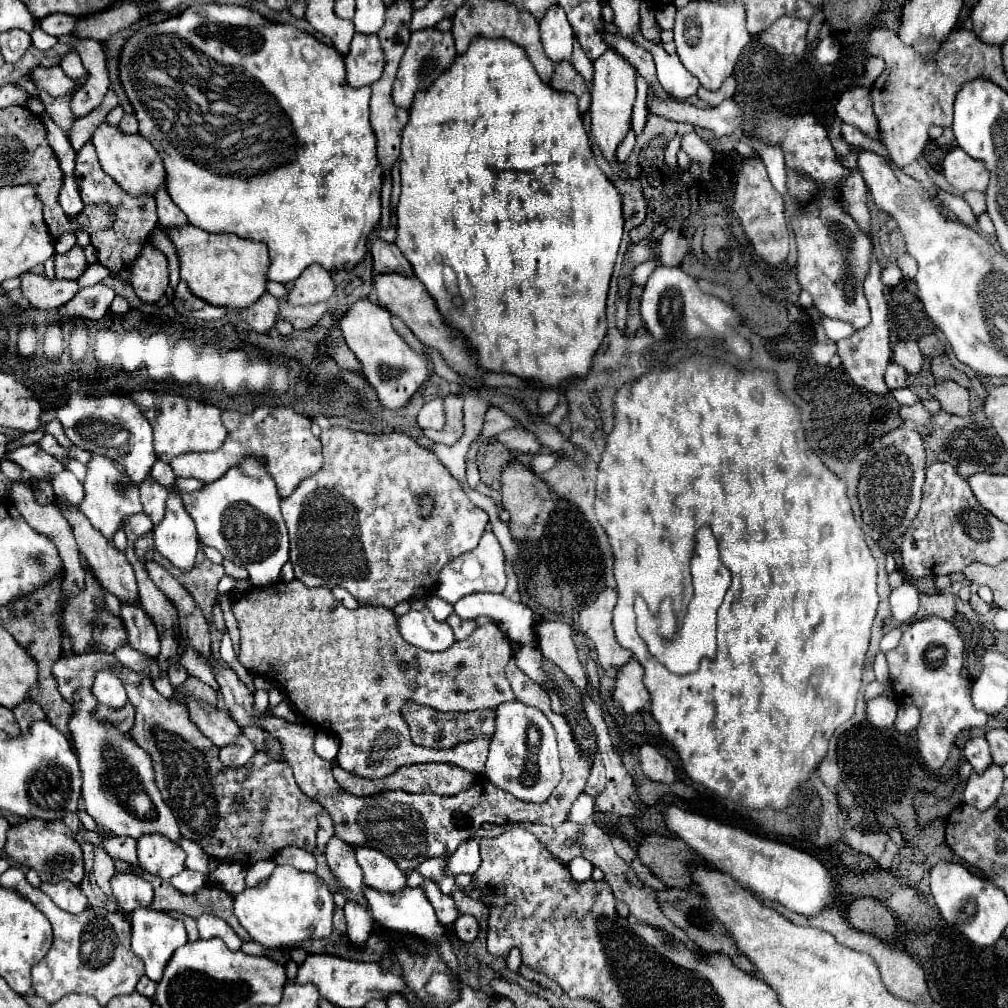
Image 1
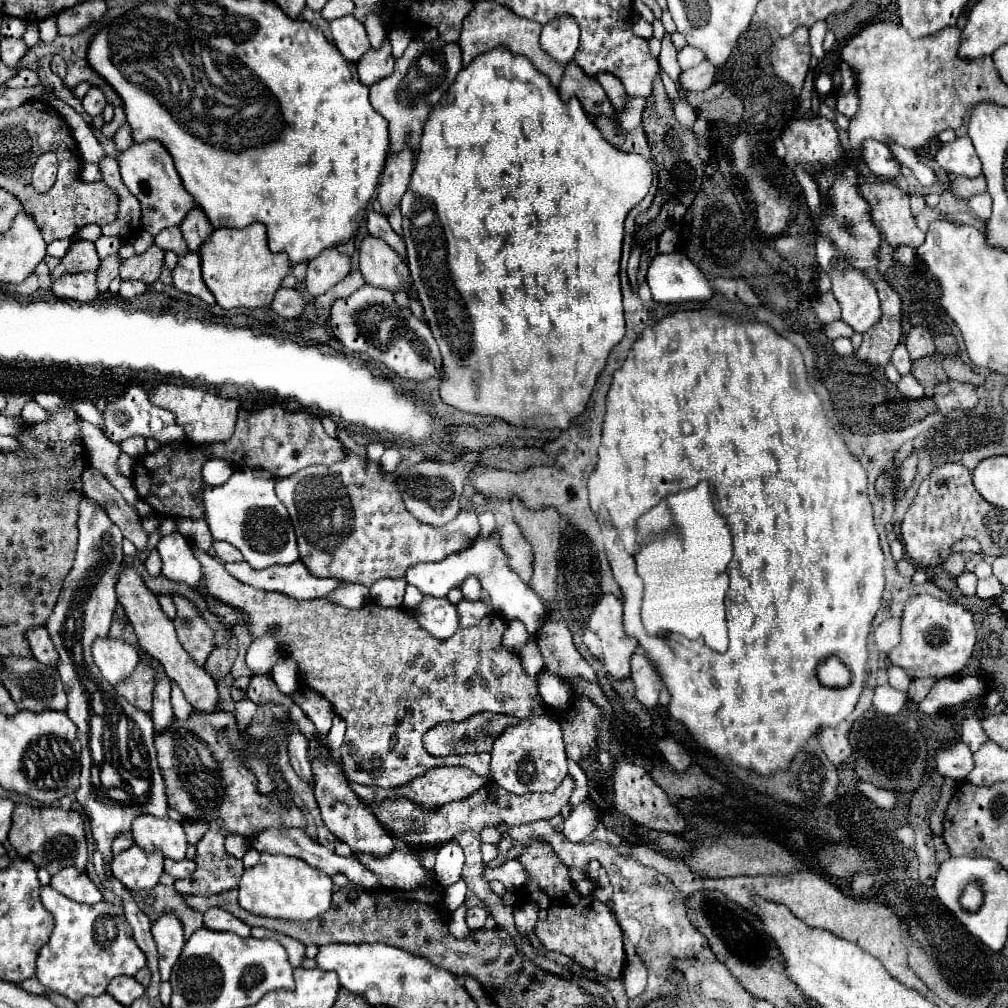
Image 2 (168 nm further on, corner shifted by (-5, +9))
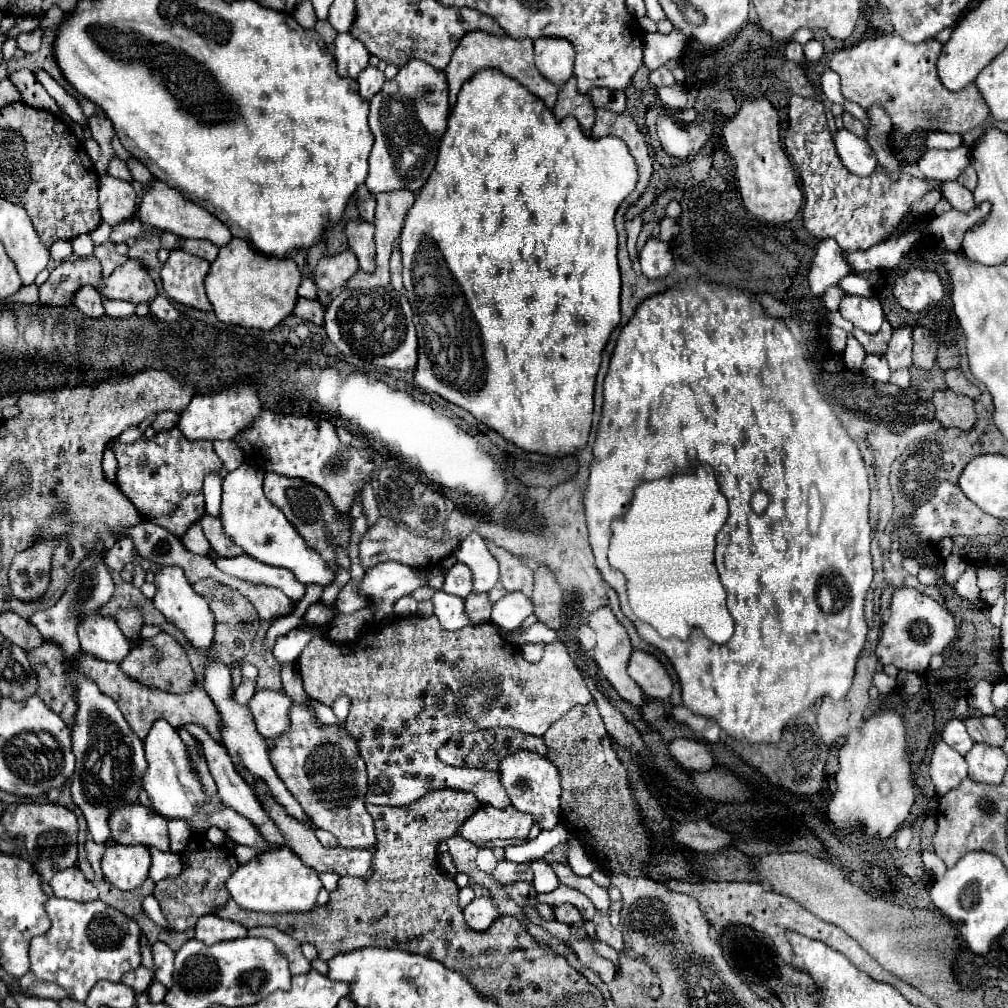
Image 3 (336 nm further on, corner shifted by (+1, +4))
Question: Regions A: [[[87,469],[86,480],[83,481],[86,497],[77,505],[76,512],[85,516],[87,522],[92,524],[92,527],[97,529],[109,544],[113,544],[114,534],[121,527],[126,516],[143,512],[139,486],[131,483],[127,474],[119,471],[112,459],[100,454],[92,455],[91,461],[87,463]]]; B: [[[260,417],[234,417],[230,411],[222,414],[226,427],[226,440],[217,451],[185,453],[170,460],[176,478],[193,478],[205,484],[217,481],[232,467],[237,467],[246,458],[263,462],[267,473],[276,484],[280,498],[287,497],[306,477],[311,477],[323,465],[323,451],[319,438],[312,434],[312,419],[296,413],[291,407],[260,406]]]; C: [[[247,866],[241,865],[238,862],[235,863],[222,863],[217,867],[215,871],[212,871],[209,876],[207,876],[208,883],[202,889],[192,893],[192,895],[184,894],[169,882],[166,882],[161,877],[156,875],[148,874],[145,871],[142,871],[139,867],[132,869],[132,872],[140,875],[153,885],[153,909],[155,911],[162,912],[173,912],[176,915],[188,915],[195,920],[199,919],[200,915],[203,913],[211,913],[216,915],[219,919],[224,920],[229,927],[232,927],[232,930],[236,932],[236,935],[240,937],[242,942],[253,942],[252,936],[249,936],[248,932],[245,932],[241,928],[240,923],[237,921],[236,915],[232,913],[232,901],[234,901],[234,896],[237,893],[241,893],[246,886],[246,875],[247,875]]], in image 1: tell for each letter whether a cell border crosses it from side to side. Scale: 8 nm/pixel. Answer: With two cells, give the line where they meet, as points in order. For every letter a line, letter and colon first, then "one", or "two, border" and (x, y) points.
A: one
B: one
C: two, border (208, 883), (212, 882), (218, 885), (233, 896)

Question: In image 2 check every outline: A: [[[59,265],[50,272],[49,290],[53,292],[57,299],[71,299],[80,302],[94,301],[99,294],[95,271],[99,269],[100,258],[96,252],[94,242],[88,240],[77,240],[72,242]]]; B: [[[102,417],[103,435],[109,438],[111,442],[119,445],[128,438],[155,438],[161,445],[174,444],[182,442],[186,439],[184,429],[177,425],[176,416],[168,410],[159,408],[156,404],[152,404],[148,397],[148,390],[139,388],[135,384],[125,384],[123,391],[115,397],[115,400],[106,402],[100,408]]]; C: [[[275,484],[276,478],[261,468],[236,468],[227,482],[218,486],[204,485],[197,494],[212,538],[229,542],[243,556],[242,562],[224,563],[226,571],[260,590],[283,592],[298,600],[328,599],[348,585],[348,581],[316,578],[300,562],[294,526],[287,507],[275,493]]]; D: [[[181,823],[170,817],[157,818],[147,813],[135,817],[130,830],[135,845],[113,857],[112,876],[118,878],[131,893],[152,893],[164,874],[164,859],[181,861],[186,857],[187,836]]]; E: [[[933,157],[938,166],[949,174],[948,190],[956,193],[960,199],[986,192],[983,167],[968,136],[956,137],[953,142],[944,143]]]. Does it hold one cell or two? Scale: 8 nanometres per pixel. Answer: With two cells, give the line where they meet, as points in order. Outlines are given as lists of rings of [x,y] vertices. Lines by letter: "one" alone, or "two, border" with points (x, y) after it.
A: two, border (94, 271), (64, 273), (51, 277)
B: one
C: two, border (299, 560), (261, 568), (253, 567), (244, 561)
D: two, border (135, 845), (148, 852), (157, 851), (164, 858)
E: two, border (982, 173), (974, 177), (949, 175)

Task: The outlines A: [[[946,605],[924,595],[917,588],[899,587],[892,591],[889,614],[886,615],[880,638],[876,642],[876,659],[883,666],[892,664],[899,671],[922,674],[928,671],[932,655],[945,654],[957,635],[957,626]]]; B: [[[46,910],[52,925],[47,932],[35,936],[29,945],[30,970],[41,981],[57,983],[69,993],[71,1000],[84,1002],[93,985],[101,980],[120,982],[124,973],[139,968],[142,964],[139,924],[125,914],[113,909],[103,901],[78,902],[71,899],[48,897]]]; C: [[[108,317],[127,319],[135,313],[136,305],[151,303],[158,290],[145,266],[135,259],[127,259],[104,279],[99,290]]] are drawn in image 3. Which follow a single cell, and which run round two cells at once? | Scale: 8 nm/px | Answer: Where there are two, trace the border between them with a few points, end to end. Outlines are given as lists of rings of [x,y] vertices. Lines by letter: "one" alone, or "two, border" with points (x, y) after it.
A: one
B: one
C: two, border (102, 296), (104, 295), (109, 299), (130, 301), (135, 305)

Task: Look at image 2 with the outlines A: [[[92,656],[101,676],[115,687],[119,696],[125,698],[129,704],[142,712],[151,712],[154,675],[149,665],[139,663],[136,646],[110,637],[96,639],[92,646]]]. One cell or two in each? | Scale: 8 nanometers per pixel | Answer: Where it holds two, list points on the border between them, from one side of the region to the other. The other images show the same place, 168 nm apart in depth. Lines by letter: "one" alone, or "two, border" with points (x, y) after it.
A: two, border (138, 662), (125, 679), (114, 686)

